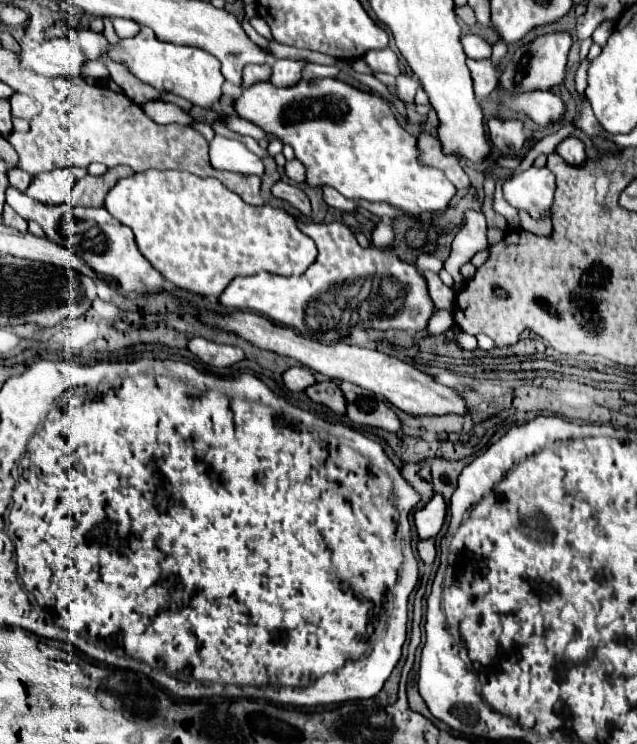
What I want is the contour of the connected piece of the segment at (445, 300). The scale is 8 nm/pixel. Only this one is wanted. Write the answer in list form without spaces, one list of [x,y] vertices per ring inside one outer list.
[[[427,280],[427,286],[437,308],[453,308],[455,292],[451,288],[447,288],[441,280]]]

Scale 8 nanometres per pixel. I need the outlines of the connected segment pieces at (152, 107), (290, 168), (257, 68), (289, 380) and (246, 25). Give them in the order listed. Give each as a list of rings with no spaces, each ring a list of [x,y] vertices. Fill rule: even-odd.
[[[149,100],[143,106],[143,110],[145,110],[145,114],[149,114],[149,118],[153,118],[153,122],[161,122],[161,124],[177,122],[177,124],[183,124],[183,126],[187,126],[191,122],[189,114],[185,110],[181,110],[179,106],[175,106],[175,104],[165,104],[165,102]]]
[[[293,160],[293,162],[287,162],[285,164],[285,174],[289,180],[293,180],[295,184],[303,184],[305,182],[305,168],[299,160]]]
[[[249,64],[243,70],[243,88],[253,86],[255,82],[265,82],[271,76],[271,66],[269,64]]]
[[[289,368],[285,374],[283,374],[283,384],[287,390],[291,392],[303,392],[307,386],[315,384],[315,378],[309,370],[305,368]]]
[[[244,19],[241,25],[243,26],[243,29],[245,30],[249,38],[251,38],[252,42],[255,42],[255,44],[261,46],[261,48],[266,48],[269,45],[270,41],[259,35],[251,26],[248,20]]]

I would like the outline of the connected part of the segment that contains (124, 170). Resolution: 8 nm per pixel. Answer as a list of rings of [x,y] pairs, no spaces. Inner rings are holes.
[[[115,166],[109,168],[103,176],[85,176],[77,182],[73,194],[71,194],[71,206],[93,206],[101,208],[105,202],[105,194],[115,186],[117,180],[129,176],[129,166]]]

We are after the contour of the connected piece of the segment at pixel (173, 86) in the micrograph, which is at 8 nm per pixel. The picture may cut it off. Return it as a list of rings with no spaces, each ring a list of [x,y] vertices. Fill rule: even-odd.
[[[141,28],[137,36],[121,40],[117,48],[109,50],[109,56],[115,62],[125,64],[141,82],[161,92],[173,92],[195,106],[211,108],[221,98],[221,86],[225,78],[221,74],[221,64],[217,62],[217,58],[213,58],[209,52],[201,48],[175,46],[169,42],[161,42],[149,28]]]

